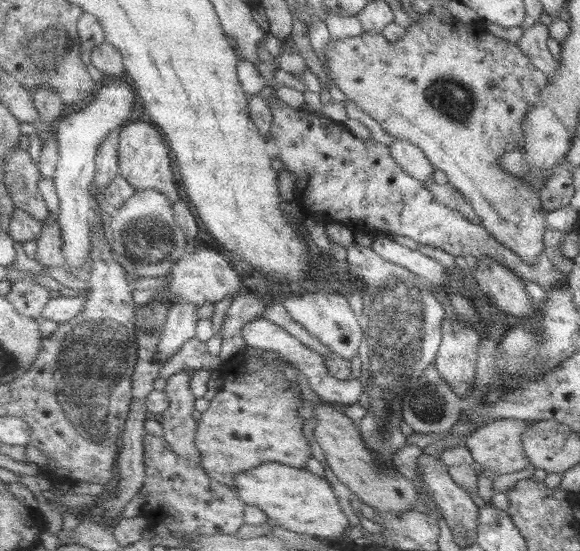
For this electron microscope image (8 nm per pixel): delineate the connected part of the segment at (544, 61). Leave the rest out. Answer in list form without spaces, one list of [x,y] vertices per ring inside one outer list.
[[[540,20],[535,21],[533,28],[524,28],[517,47],[537,70],[544,72],[547,78],[553,78],[560,64],[547,48],[548,33],[549,28],[543,26]]]

